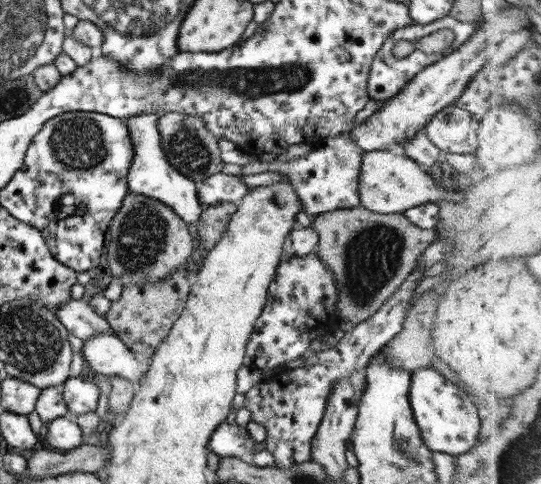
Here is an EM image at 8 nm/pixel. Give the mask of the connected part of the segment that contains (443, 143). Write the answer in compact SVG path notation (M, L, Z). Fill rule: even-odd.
M454 103L431 114L423 133L441 153L472 154L477 148L478 118Z

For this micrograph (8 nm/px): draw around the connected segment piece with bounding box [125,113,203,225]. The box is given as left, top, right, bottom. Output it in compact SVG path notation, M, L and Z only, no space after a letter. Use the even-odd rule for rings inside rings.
M139 113L139 115L125 118L127 132L133 146L133 158L126 176L127 189L132 194L141 194L169 206L183 220L183 223L196 225L203 210L196 198L198 184L183 176L165 158L165 153L159 145L158 117L157 113Z

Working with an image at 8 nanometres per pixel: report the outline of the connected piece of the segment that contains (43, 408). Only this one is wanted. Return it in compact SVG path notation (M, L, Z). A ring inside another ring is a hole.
M62 384L57 386L48 386L42 388L34 404L34 410L37 412L41 427L38 434L41 438L45 437L47 423L53 419L67 416L67 405L63 401Z

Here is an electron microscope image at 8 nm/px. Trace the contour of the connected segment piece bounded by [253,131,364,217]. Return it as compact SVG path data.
M349 131L332 137L324 137L323 144L312 148L307 154L287 162L271 161L270 164L253 164L261 172L285 173L293 191L299 198L302 212L315 217L339 209L349 209L359 205L357 180L363 149L357 147Z

